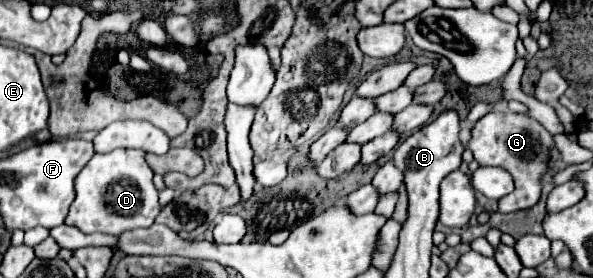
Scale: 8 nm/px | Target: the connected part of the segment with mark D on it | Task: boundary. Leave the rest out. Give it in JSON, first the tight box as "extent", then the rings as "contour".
{"extent":[66,148,160,234],"contour":[[[118,148],[110,154],[94,154],[74,180],[76,198],[66,216],[66,224],[84,234],[120,234],[132,228],[146,228],[160,214],[158,190],[152,184],[152,168],[144,160],[142,150]]]}

